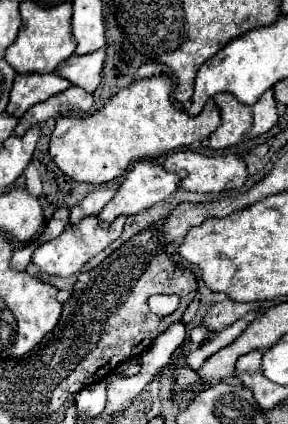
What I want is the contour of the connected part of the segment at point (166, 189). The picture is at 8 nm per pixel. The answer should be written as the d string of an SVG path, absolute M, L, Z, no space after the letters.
M138 160L138 162L132 166L132 170L128 172L126 180L120 184L118 194L116 194L116 196L104 206L104 210L100 212L100 222L102 222L102 226L110 226L110 224L112 224L118 216L122 216L122 214L138 214L140 210L146 210L146 208L154 206L156 202L168 198L172 192L178 190L180 180L182 180L184 176L186 176L184 170L182 170L180 174L176 174L176 172L164 170L164 166L158 166L158 164L150 162L150 160Z

